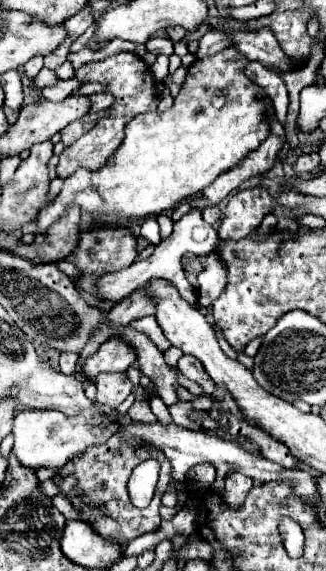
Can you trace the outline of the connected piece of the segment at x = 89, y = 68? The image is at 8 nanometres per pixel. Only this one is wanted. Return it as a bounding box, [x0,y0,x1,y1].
[56,52,160,180]

